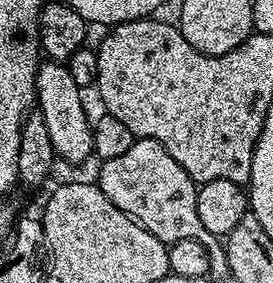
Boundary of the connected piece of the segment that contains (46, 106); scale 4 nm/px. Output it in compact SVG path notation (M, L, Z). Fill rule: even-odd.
M42 61L35 76L36 109L47 123L47 132L51 135L54 155L65 162L85 162L94 157L93 127L91 117L85 111L85 102L81 99L83 87L75 84L68 65L59 62Z

